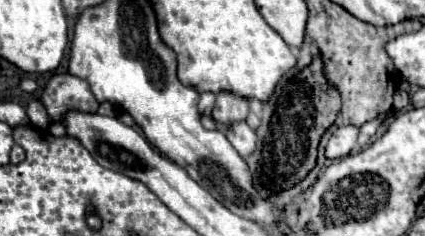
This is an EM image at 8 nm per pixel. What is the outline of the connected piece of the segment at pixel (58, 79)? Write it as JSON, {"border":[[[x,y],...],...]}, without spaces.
{"border":[[[54,74],[48,84],[48,90],[42,94],[44,106],[50,114],[66,110],[66,106],[74,106],[78,110],[96,110],[98,102],[90,94],[90,88],[84,80],[72,74]]]}

